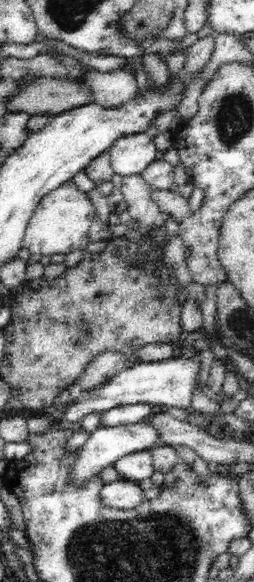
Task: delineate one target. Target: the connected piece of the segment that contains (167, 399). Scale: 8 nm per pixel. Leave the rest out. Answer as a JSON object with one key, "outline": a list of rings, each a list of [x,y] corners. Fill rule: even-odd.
{"outline":[[[198,351],[192,359],[178,357],[177,359],[166,359],[162,362],[140,362],[136,365],[133,364],[131,367],[127,367],[121,372],[118,372],[118,375],[111,376],[109,380],[104,381],[102,384],[90,388],[92,393],[84,393],[80,399],[76,399],[74,405],[70,405],[70,407],[66,409],[66,413],[64,413],[66,419],[64,421],[72,421],[72,426],[76,427],[76,421],[80,421],[80,419],[88,415],[88,413],[102,413],[115,407],[136,406],[137,403],[166,405],[167,407],[179,407],[182,409],[188,408],[191,405],[191,397],[195,390],[198,375],[200,375],[200,353]]]}

